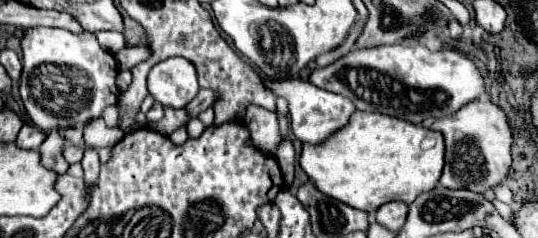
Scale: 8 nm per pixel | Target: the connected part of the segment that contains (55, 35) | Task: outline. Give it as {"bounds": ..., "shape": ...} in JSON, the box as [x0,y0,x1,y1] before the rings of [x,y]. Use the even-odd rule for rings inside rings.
{"bounds":[20,27,120,131],"shape":[[[56,27],[26,29],[22,37],[22,53],[24,69],[20,97],[26,113],[42,131],[84,127],[90,121],[100,119],[106,107],[118,103],[120,89],[116,85],[116,57],[98,45],[94,33],[70,33]],[[66,69],[70,73],[66,73]],[[46,83],[50,83],[50,89],[46,89]]]}

